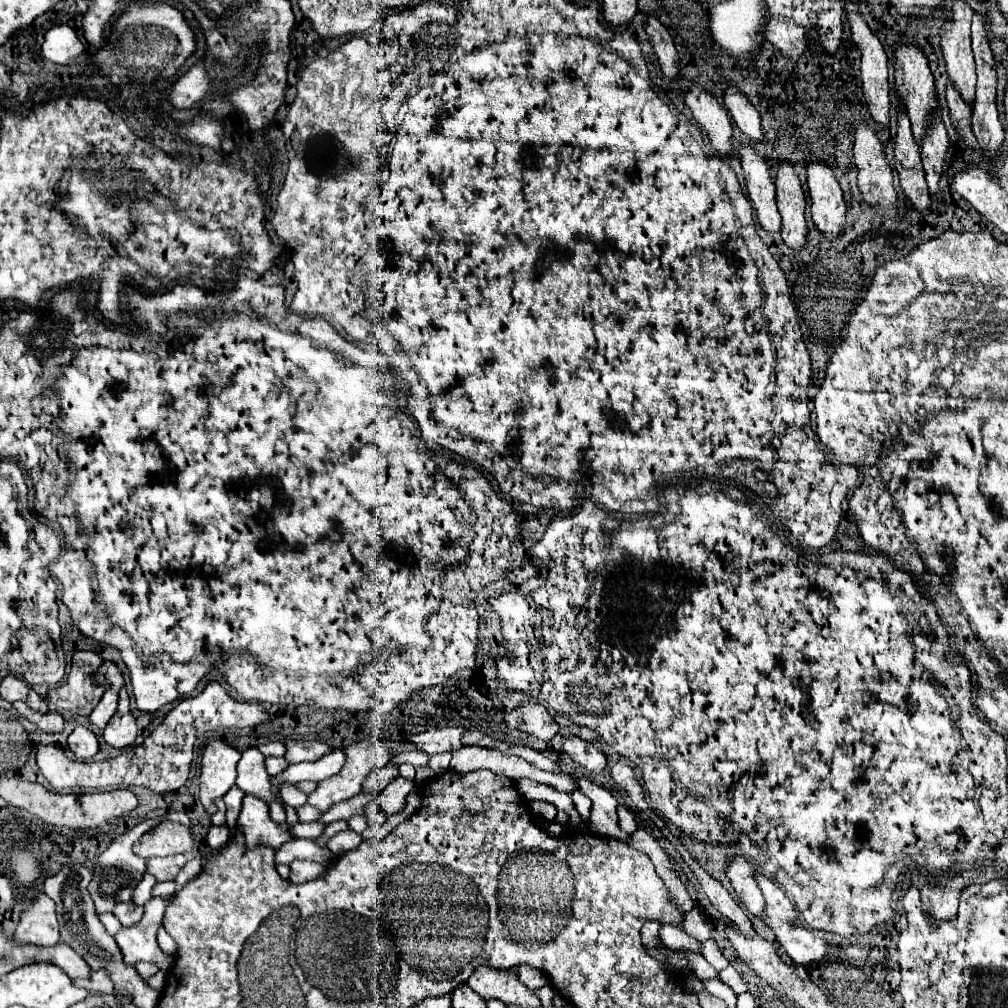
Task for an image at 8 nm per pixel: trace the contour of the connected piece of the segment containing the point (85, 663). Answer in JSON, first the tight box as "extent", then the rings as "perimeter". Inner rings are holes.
{"extent":[48,651,102,715],"perimeter":[[[76,651],[72,669],[64,683],[48,691],[48,701],[74,715],[90,715],[102,697],[102,689],[92,683],[92,673],[102,665],[102,657],[92,651]]]}

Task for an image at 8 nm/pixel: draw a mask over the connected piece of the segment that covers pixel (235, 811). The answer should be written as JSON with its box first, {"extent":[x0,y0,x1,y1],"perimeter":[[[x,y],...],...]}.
{"extent":[224,785,244,831],"perimeter":[[[236,785],[224,795],[224,803],[226,803],[226,825],[230,827],[230,831],[236,829],[236,819],[238,819],[240,809],[242,809],[242,799],[244,799],[244,793]]]}

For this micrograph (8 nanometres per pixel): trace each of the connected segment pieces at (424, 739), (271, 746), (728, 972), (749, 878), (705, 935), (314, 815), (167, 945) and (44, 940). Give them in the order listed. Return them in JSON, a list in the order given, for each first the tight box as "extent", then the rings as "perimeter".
[{"extent":[408,727,462,755],"perimeter":[[[450,727],[450,729],[438,729],[438,731],[426,731],[422,735],[412,735],[408,741],[416,743],[418,749],[422,749],[428,755],[444,753],[444,751],[456,751],[462,747],[462,727]]]},{"extent":[258,741,286,757],"perimeter":[[[272,741],[272,743],[264,743],[258,747],[266,757],[274,755],[274,757],[282,757],[286,753],[286,745],[282,741]]]},{"extent":[718,967,746,993],"perimeter":[[[728,967],[728,969],[720,971],[718,977],[720,977],[726,985],[730,985],[730,987],[734,989],[734,993],[744,993],[744,991],[746,991],[746,983],[742,981],[740,973],[738,973],[734,967]]]},{"extent":[726,857,764,915],"perimeter":[[[734,857],[726,867],[726,875],[728,875],[728,879],[736,891],[738,901],[752,915],[760,915],[764,909],[764,897],[762,897],[756,881],[754,881],[752,865],[742,857]]]},{"extent":[682,907,712,941],"perimeter":[[[694,907],[690,913],[686,913],[686,923],[684,923],[682,931],[698,941],[712,939],[712,925],[710,925],[708,917],[704,915],[704,911],[700,911],[698,907]]]},{"extent":[296,805,320,821],"perimeter":[[[302,805],[296,809],[298,813],[298,821],[316,821],[320,817],[320,811],[312,805]]]},{"extent":[158,927,176,955],"perimeter":[[[164,927],[158,929],[158,945],[166,955],[176,955],[176,943],[174,939],[168,935],[168,931],[164,931]]]},{"extent":[14,893,60,945],"perimeter":[[[40,893],[20,913],[20,923],[16,927],[14,941],[32,945],[56,945],[60,941],[56,905],[48,895]]]}]

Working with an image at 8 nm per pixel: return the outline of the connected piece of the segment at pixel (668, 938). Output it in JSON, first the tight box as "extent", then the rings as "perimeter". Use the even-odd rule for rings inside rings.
{"extent":[660,925,680,949],"perimeter":[[[662,925],[662,927],[660,927],[660,939],[662,939],[662,943],[664,943],[666,947],[670,947],[670,949],[680,949],[680,929]]]}

